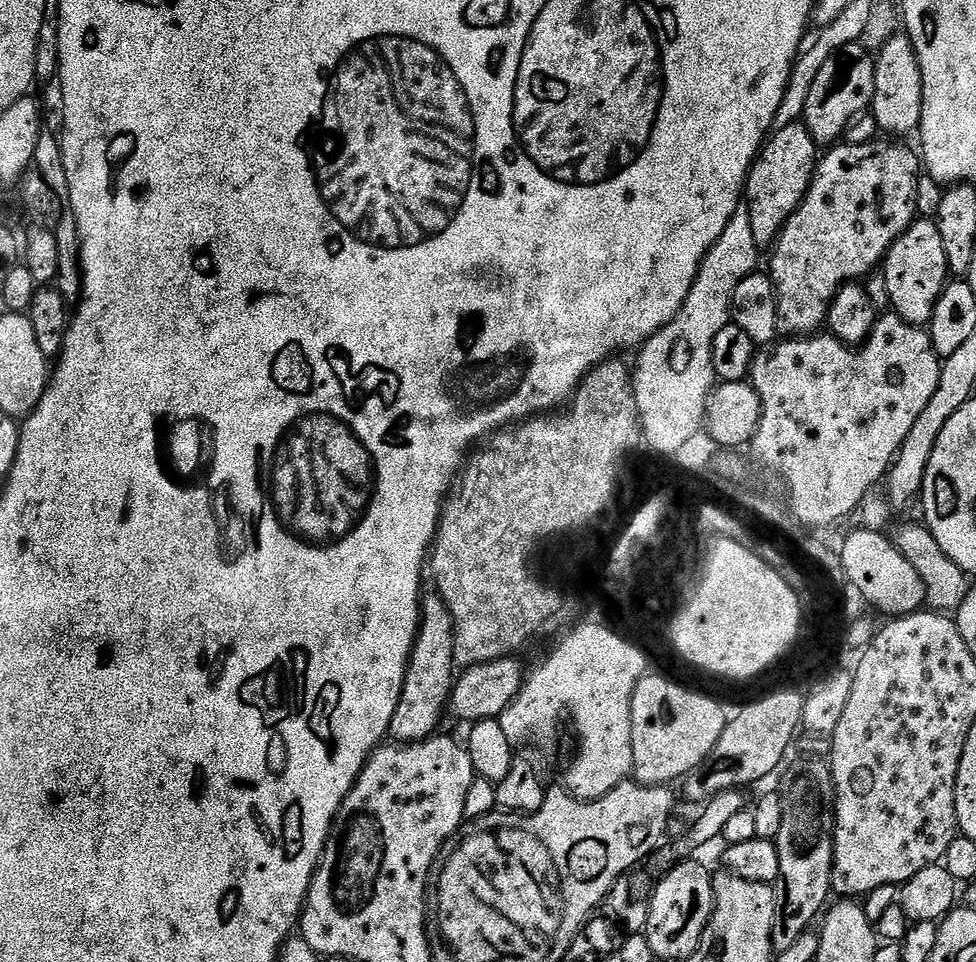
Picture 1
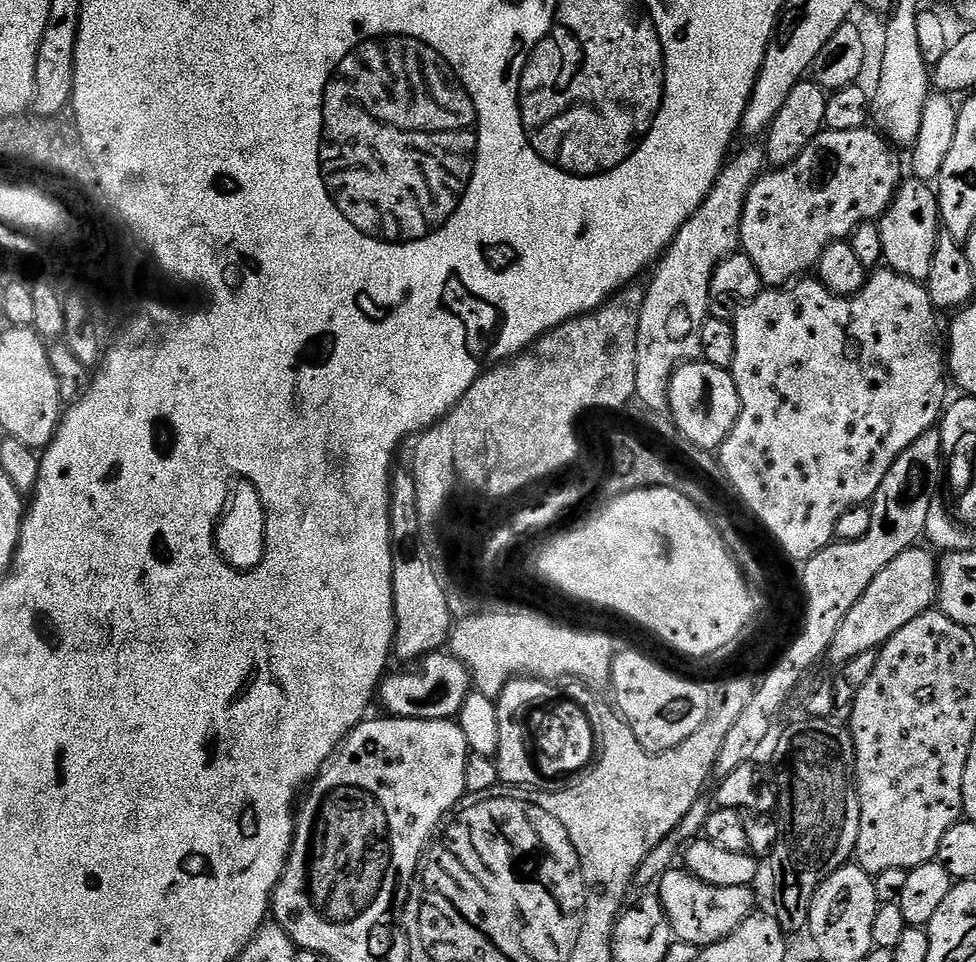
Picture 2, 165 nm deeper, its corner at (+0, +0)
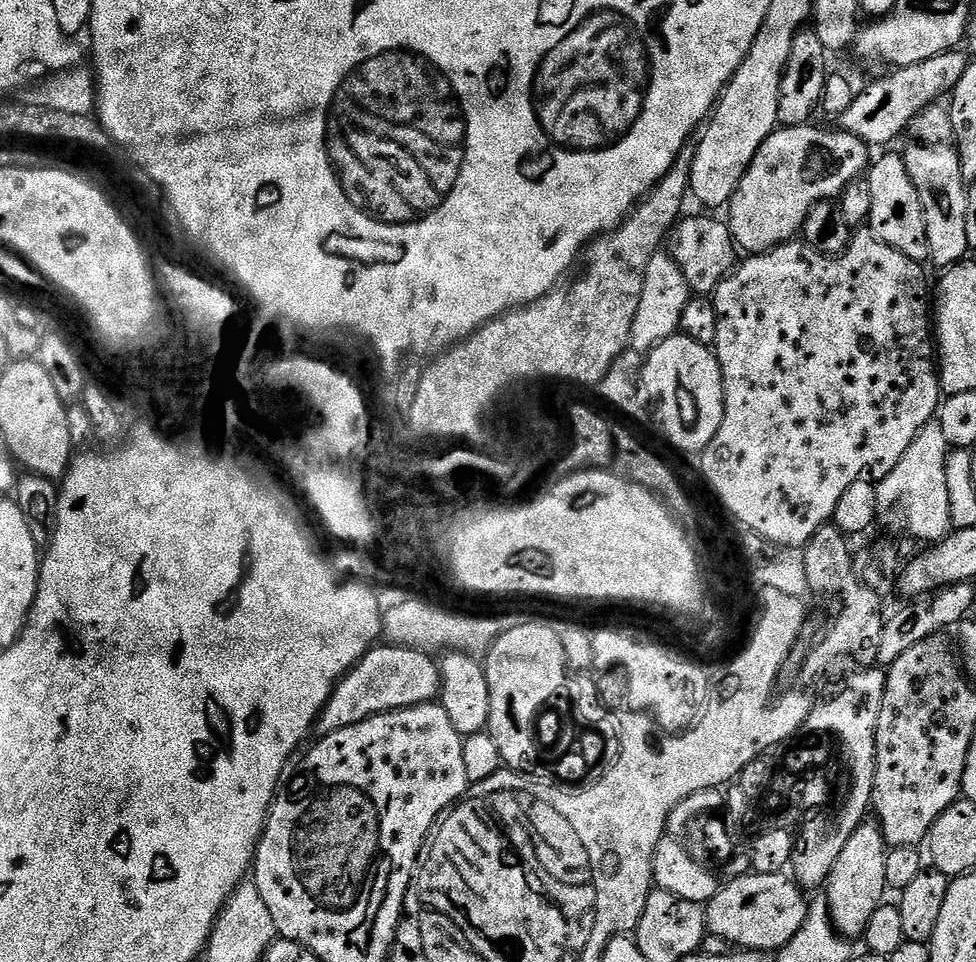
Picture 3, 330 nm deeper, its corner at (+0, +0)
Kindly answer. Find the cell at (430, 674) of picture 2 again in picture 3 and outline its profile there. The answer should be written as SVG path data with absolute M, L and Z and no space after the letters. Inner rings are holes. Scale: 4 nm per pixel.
M374 646L351 670L337 680L326 706L316 719L315 731L320 736L354 726L380 712L397 712L399 708L413 708L433 703L440 696L440 666L427 652L413 648Z

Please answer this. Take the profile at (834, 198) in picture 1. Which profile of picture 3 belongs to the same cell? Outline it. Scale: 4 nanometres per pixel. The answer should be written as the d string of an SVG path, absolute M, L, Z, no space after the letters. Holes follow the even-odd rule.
M815 123L794 124L777 127L775 132L758 146L754 162L746 170L742 182L734 190L732 199L726 205L726 223L736 240L737 249L755 254L769 252L803 233L806 214L823 200L835 201L844 193L845 186L854 179L863 177L870 164L869 145L863 144L854 134L843 130L831 132L828 128L815 128Z

